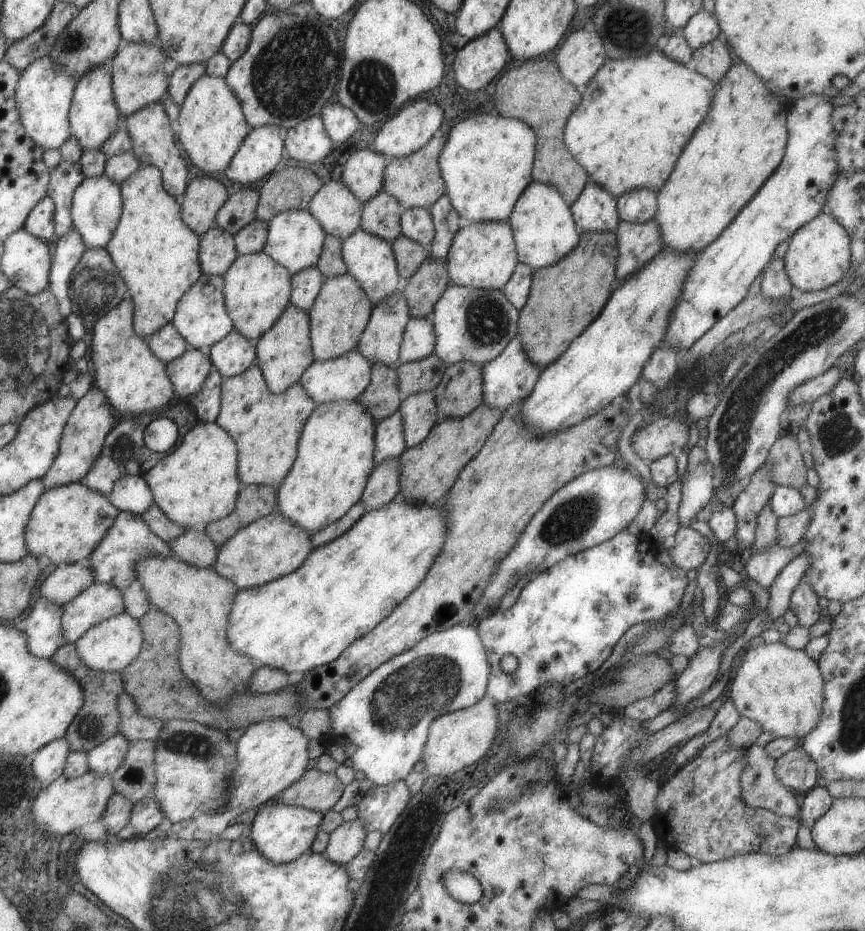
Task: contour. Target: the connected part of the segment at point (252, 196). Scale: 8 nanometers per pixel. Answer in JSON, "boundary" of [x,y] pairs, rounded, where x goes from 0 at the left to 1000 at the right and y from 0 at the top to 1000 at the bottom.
{"boundary":[[[277,202],[264,212],[252,226],[249,243],[272,252],[279,245],[297,234],[295,231],[299,218],[299,206],[294,202]]]}

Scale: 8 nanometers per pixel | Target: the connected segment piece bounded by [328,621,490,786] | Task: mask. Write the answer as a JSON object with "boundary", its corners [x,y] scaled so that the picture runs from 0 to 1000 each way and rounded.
{"boundary":[[[539,668],[504,678],[482,690],[474,698],[462,701],[431,720],[418,733],[412,735],[400,748],[379,763],[383,765],[383,786],[391,791],[401,814],[408,817],[408,826],[421,829],[432,844],[468,837],[479,821],[487,815],[496,780],[512,767],[545,759],[563,748],[566,714],[550,668]]]}

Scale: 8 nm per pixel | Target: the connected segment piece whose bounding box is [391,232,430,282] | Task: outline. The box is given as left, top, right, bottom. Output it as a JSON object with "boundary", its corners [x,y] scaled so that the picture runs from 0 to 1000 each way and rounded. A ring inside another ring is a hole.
{"boundary":[[[465,249],[453,259],[452,263],[466,303],[469,303],[497,275],[497,272],[484,260],[472,256]]]}

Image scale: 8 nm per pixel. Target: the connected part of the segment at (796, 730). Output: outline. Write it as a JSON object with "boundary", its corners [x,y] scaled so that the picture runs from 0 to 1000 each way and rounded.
{"boundary":[[[875,686],[854,702],[850,716],[850,726],[842,747],[846,749],[857,769],[879,777],[883,786],[894,788],[897,794],[920,792],[921,800],[926,801],[929,793],[946,780],[951,766],[954,729],[946,712],[939,709],[929,697],[918,698],[902,690],[888,692]]]}

